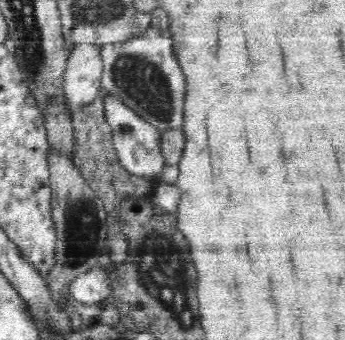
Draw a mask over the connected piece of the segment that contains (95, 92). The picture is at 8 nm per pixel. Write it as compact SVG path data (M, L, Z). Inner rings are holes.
M88 42L75 44L69 53L63 90L66 92L66 103L70 104L70 112L74 115L78 108L92 103L103 94L101 54L101 46Z

